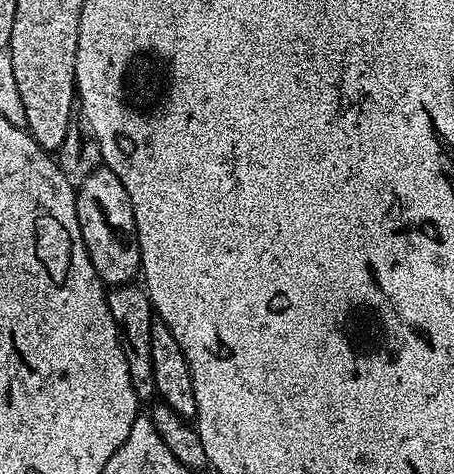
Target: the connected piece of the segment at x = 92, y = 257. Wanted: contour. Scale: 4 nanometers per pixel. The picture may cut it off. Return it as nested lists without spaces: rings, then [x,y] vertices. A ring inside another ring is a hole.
[[[100,165],[93,173],[89,173],[89,177],[85,177],[83,184],[76,190],[75,208],[79,218],[81,237],[89,253],[89,261],[93,261],[93,269],[99,274],[100,281],[111,287],[120,287],[123,283],[132,282],[141,271],[139,266],[141,253],[135,232],[133,205],[129,201],[129,193],[125,193],[125,185],[121,185],[121,177],[117,177],[117,173],[113,173],[108,167]]]

